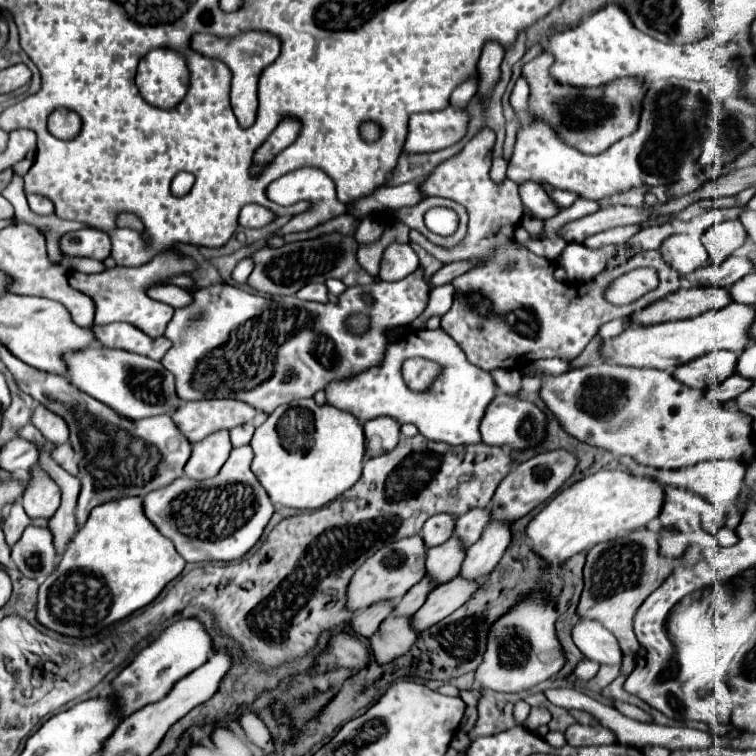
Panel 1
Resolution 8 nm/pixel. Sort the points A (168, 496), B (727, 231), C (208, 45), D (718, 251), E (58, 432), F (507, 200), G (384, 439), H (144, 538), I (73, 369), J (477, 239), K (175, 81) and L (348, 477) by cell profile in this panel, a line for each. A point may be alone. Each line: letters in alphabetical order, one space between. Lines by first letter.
A
B D
C
E
F J
G
H
I
K
L

